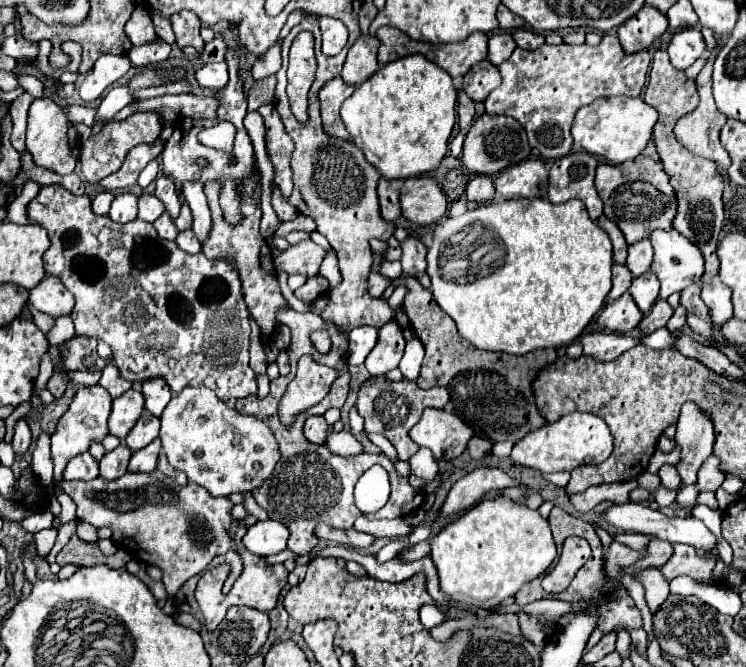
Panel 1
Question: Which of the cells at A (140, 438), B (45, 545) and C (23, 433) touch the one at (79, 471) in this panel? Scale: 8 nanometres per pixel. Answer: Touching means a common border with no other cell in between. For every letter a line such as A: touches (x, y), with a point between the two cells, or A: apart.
A: apart
B: apart
C: apart

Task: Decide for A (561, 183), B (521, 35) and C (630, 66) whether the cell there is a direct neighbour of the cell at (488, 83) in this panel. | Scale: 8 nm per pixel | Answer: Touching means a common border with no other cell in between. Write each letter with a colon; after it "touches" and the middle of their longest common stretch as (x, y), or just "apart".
A: apart
B: apart
C: touches (495, 87)

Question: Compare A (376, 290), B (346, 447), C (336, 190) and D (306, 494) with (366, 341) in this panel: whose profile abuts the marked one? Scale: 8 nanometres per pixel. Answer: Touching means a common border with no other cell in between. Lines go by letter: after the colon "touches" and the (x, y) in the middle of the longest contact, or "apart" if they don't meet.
A: apart
B: apart
C: touches (362, 324)
D: touches (345, 351)

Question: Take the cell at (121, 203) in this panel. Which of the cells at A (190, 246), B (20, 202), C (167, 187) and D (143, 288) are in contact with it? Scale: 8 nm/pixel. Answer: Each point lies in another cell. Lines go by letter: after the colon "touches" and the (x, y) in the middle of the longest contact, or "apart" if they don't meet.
A: apart
B: apart
C: apart
D: touches (119, 221)

